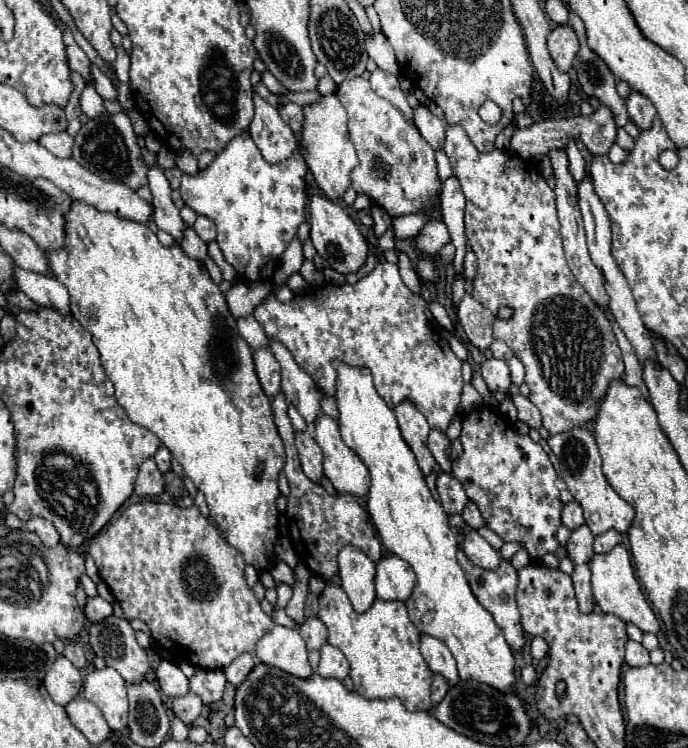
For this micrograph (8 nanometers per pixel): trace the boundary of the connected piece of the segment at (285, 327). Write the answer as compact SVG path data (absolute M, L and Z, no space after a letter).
M377 263L377 267L355 285L325 285L311 293L295 295L289 303L277 301L271 293L259 307L255 307L253 317L259 321L267 337L281 341L291 351L297 365L315 381L319 395L335 397L337 371L333 367L333 359L339 359L351 367L367 367L373 375L379 397L385 399L391 409L403 401L411 401L425 415L431 429L445 431L459 409L463 389L461 361L455 357L443 335L435 335L433 331L425 333L425 299L421 295L413 295L403 285L399 269L393 263Z

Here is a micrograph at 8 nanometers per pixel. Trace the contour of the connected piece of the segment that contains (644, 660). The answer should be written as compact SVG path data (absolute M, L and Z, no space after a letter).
M635 641L627 643L627 647L625 647L625 661L631 667L643 667L643 665L651 663L649 661L649 651L641 643L635 643Z

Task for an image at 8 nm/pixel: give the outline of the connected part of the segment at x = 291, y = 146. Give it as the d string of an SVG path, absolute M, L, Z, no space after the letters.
M253 95L255 101L255 117L249 125L249 133L259 147L261 155L269 163L279 163L287 159L297 149L297 139L291 127L279 117L277 109L261 99L259 95Z

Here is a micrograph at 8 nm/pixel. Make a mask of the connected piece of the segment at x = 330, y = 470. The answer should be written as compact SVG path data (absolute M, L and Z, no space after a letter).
M319 415L315 421L315 443L323 451L325 477L339 493L363 497L369 491L369 471L363 461L343 443L339 425L327 415Z

